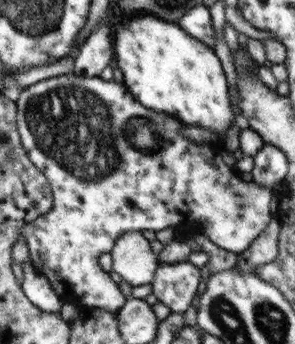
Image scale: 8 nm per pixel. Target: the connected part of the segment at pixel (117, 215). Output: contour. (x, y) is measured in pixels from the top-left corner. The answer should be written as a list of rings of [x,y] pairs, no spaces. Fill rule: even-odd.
[[[73,73],[34,83],[25,88],[16,101],[16,124],[33,165],[49,180],[54,199],[47,213],[23,229],[30,262],[50,281],[63,303],[115,312],[123,307],[127,297],[99,266],[99,257],[110,253],[122,233],[139,231],[152,235],[161,229],[191,223],[221,249],[238,254],[245,251],[275,217],[269,208],[274,194],[272,188],[245,182],[223,162],[222,154],[207,144],[185,138],[180,132],[185,125],[179,119],[143,107],[123,83],[113,79],[79,77]],[[135,155],[143,159],[143,171],[135,169]]]

